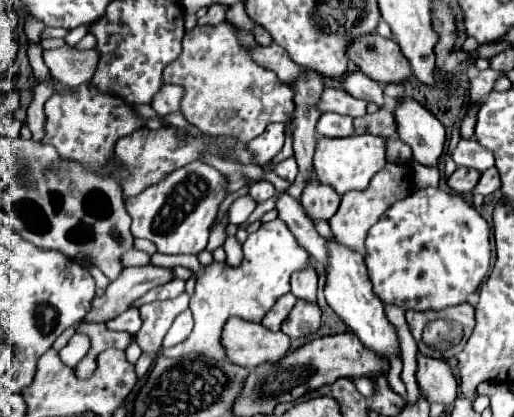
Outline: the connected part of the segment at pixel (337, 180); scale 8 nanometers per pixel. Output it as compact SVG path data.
M350 135L350 137L320 137L314 153L314 171L320 183L330 185L338 195L348 191L364 191L370 179L386 165L386 145L376 135Z

